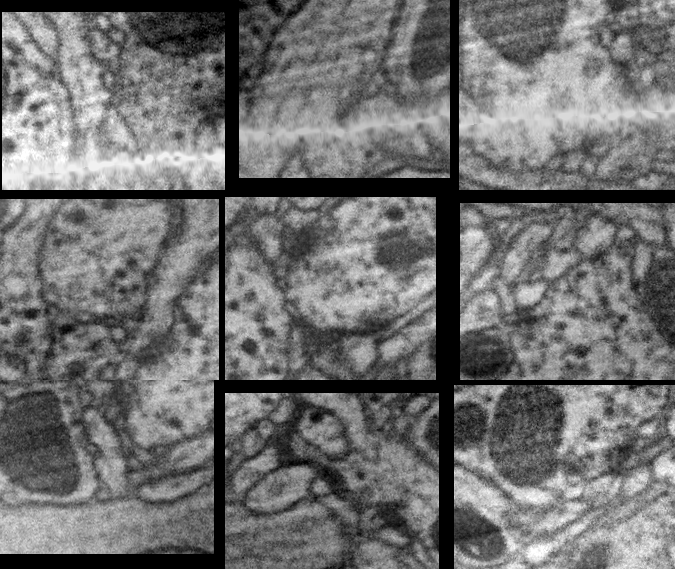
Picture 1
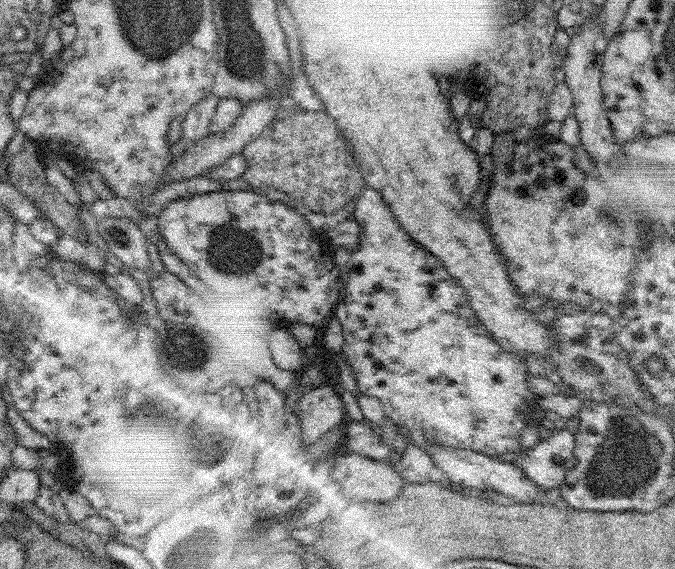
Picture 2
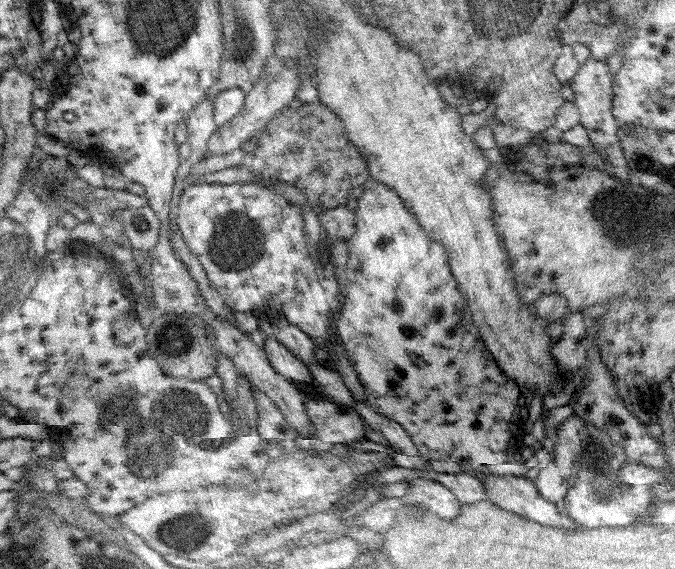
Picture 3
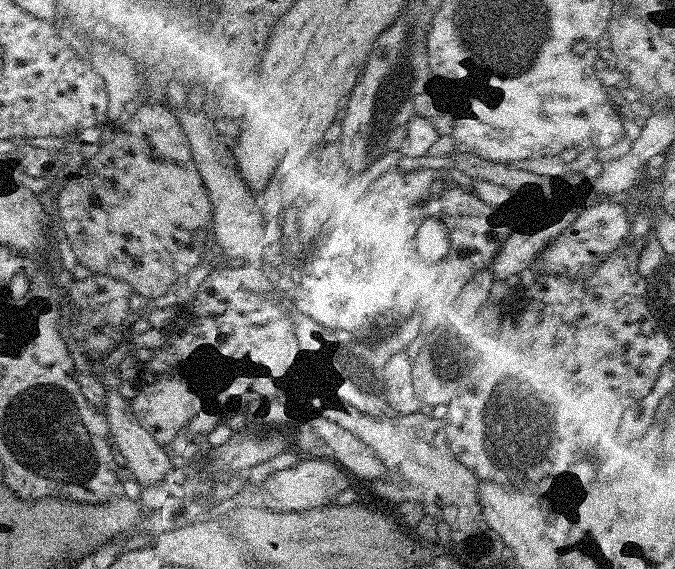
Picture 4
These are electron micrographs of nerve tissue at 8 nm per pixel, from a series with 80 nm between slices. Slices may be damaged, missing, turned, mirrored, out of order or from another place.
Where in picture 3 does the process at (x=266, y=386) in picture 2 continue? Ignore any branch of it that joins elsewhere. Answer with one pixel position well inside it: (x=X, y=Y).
(x=273, y=426)

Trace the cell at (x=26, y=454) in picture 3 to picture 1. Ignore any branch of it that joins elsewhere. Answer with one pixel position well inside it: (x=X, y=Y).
(x=672, y=465)

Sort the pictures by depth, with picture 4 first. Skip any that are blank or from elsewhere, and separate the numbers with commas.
4, 1, 2, 3

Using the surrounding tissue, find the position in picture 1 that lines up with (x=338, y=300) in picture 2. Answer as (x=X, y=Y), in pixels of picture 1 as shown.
(x=293, y=309)

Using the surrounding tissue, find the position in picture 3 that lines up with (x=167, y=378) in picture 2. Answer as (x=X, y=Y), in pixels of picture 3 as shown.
(x=157, y=361)

